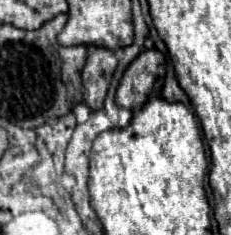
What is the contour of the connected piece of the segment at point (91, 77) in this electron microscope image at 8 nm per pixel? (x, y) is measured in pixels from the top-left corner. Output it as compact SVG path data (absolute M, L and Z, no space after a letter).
M89 47L87 65L81 71L83 77L83 101L91 107L91 111L99 111L103 107L103 99L107 95L113 71L117 67L117 57L113 49L105 47Z

